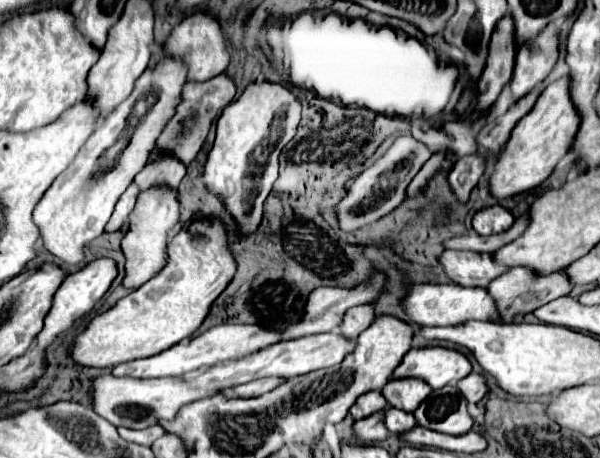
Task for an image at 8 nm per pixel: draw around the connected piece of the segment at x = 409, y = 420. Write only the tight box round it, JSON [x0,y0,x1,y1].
[386,407,416,433]

